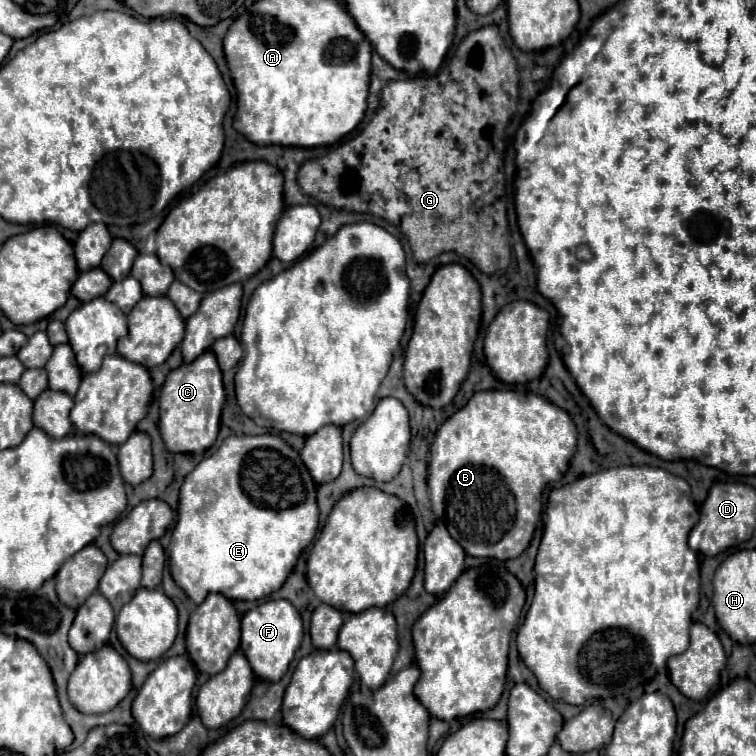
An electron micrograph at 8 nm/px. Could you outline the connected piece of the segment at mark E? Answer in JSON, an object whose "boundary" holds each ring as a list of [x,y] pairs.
{"boundary":[[[262,434],[262,436],[228,436],[222,446],[208,458],[204,458],[184,480],[180,488],[180,506],[178,506],[178,522],[172,532],[172,542],[170,542],[170,572],[176,584],[196,602],[202,604],[204,598],[210,592],[224,594],[230,600],[260,600],[276,590],[282,588],[286,578],[296,566],[298,556],[302,550],[312,542],[314,534],[318,530],[318,504],[316,504],[316,482],[312,480],[308,468],[304,466],[300,454],[288,446],[280,436],[272,434]]]}

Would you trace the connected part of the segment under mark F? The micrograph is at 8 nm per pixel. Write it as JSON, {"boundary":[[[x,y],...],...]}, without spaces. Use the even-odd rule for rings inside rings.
{"boundary":[[[272,600],[244,614],[240,648],[248,658],[256,676],[260,676],[262,680],[278,682],[288,670],[290,662],[294,660],[294,654],[300,648],[302,636],[304,636],[304,626],[298,610],[288,600]]]}

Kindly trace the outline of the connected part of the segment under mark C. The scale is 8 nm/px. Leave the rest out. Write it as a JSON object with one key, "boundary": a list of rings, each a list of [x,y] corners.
{"boundary":[[[204,352],[190,364],[172,370],[160,394],[160,434],[170,452],[205,452],[215,442],[225,403],[222,372],[215,354]]]}

